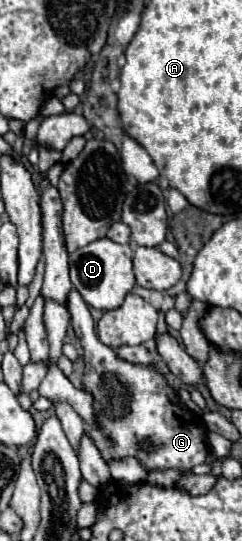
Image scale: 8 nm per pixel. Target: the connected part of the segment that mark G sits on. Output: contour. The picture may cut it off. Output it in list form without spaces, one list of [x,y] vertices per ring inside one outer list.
[[[71,291],[67,309],[71,313],[75,335],[83,347],[83,385],[93,395],[97,421],[93,427],[85,427],[85,433],[93,439],[93,443],[97,443],[101,457],[105,461],[135,457],[145,471],[191,471],[195,465],[205,463],[211,447],[207,443],[207,427],[203,417],[181,407],[177,389],[173,389],[155,367],[121,361],[113,349],[103,345],[95,333],[89,307],[77,291]]]

